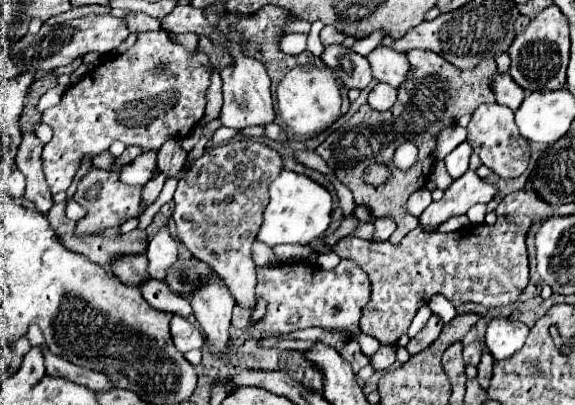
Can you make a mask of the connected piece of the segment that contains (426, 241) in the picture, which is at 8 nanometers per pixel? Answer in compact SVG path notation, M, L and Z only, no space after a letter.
M528 180L526 186L518 192L512 192L504 196L504 200L496 208L498 222L488 226L488 224L468 224L456 232L424 232L422 228L416 228L408 232L400 244L390 244L390 242L368 242L356 236L342 238L332 250L340 258L348 258L356 262L370 278L372 286L372 296L370 302L362 310L360 318L360 330L364 334L370 334L380 340L380 344L394 344L402 334L406 334L414 314L418 312L420 306L424 306L434 294L444 294L454 306L462 302L478 302L488 308L494 306L508 306L518 300L520 292L528 284L528 250L526 250L526 236L528 230L532 228L534 220L550 218L554 214L556 206L548 204L534 188L532 182Z

